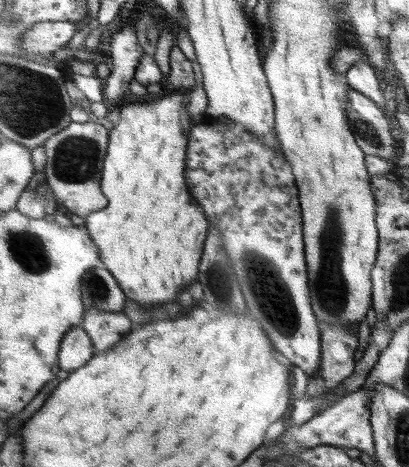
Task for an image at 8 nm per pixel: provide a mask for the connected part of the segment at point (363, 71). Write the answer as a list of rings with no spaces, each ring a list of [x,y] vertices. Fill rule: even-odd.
[[[360,61],[351,66],[344,75],[347,77],[349,86],[353,90],[361,92],[369,100],[373,100],[383,112],[385,111],[384,91],[381,91],[381,84],[379,84],[381,76],[375,67]]]

